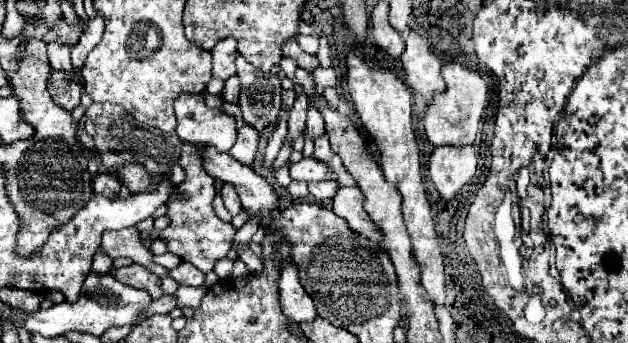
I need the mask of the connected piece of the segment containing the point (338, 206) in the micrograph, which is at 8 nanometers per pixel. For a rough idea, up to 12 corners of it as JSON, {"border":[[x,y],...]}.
{"border":[[339,187],[335,215],[355,233],[373,241],[383,237],[363,209],[359,187]]}

